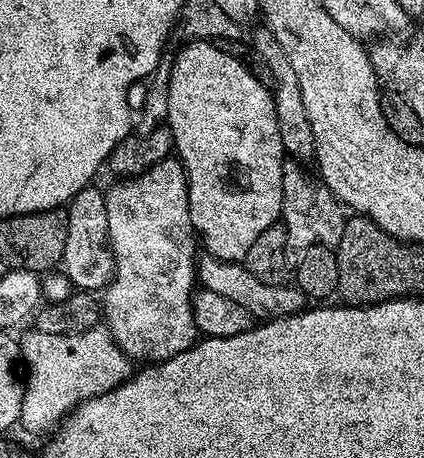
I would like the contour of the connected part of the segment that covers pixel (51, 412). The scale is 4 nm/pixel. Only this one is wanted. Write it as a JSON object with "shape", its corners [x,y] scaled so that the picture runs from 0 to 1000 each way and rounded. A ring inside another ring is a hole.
{"shape":[[[229,712],[203,718],[198,725],[170,725],[146,729],[104,729],[87,721],[71,721],[54,736],[45,736],[47,786],[66,801],[66,830],[54,832],[57,867],[52,869],[52,895],[47,897],[45,932],[66,943],[113,943],[151,924],[167,908],[170,897],[186,882],[200,882],[226,865],[250,860],[269,852],[285,834],[300,830],[307,819],[307,788],[269,747],[262,725],[252,714]]]}

